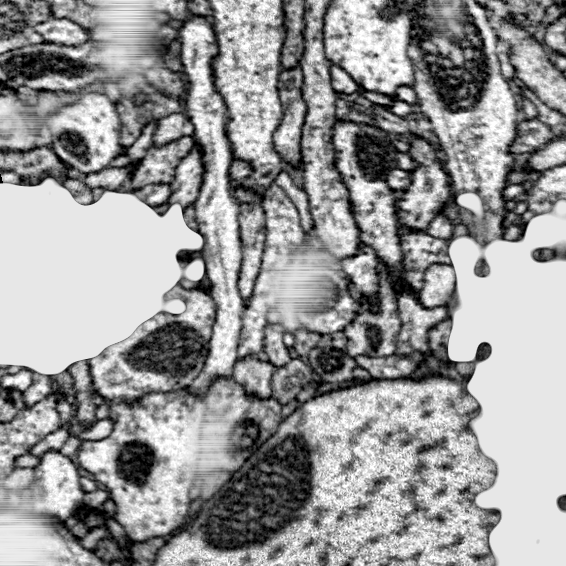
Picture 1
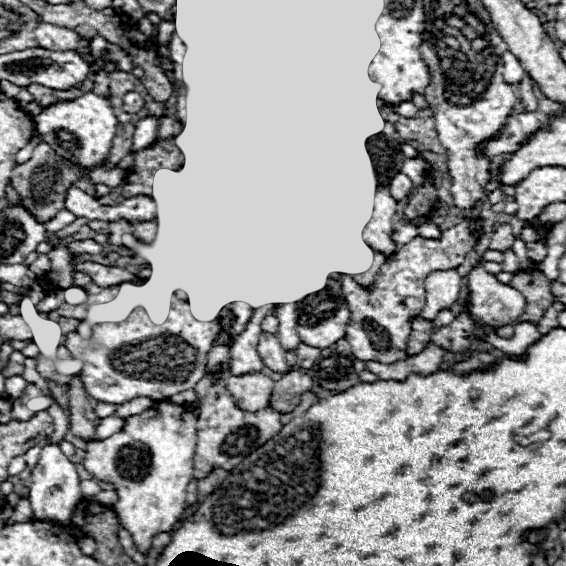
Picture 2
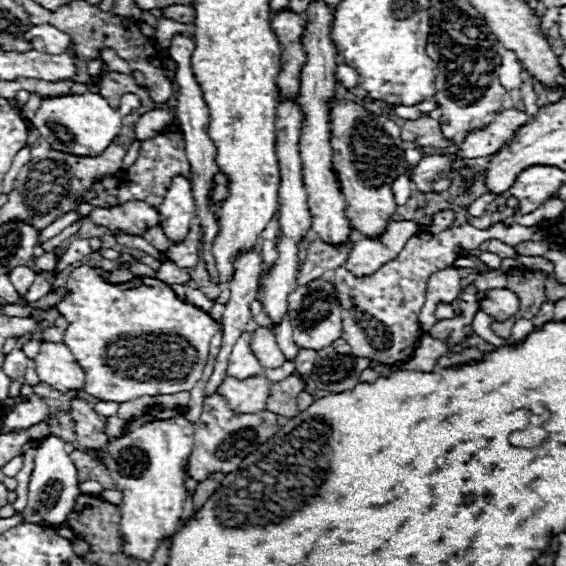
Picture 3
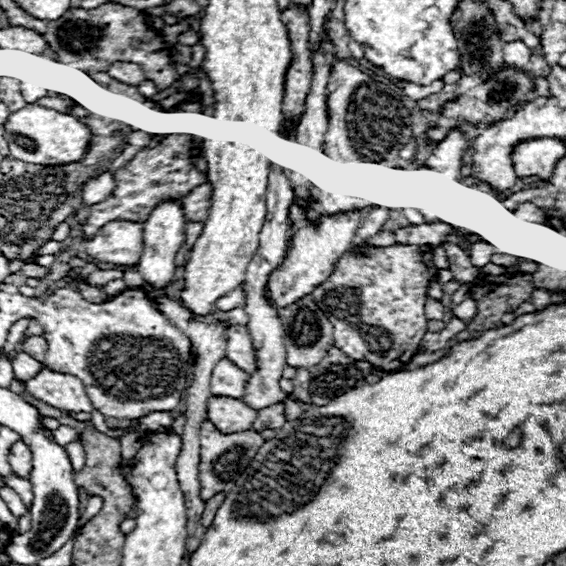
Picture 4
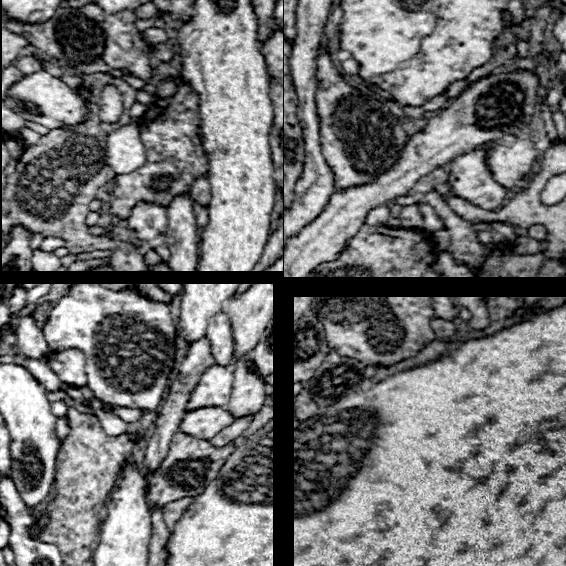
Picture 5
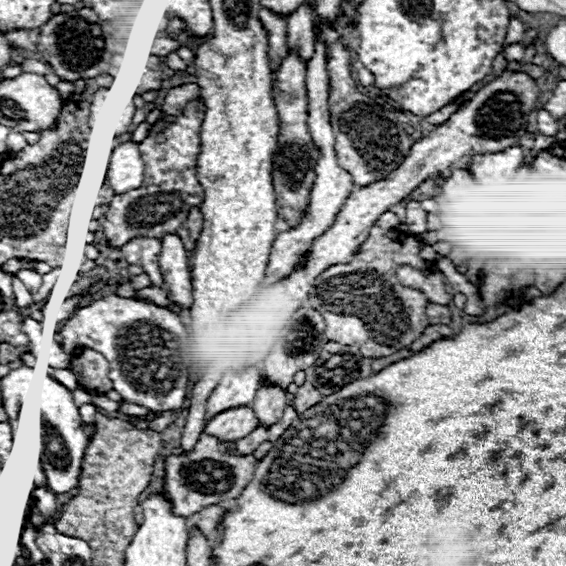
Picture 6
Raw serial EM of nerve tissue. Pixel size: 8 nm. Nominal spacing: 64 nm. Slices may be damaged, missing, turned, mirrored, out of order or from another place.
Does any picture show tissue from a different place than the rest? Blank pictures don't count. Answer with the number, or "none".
none

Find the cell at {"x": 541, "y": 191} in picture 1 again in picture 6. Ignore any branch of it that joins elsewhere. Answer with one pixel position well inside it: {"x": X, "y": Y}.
{"x": 494, "y": 172}

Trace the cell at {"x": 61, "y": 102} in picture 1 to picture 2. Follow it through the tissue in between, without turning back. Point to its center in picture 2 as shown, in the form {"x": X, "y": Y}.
{"x": 46, "y": 98}

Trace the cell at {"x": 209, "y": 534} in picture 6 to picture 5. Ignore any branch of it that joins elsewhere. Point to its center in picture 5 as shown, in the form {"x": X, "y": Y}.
{"x": 174, "y": 512}

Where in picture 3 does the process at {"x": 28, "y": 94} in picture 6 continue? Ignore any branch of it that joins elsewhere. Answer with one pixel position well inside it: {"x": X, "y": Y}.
{"x": 84, "y": 126}

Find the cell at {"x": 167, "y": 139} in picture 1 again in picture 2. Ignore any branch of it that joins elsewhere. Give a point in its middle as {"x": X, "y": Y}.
{"x": 169, "y": 128}

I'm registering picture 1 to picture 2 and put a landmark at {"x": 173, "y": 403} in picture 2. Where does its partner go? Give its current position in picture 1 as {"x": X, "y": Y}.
{"x": 177, "y": 396}

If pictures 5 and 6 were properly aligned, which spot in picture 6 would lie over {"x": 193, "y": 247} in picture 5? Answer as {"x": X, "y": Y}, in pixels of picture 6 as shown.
{"x": 187, "y": 270}

